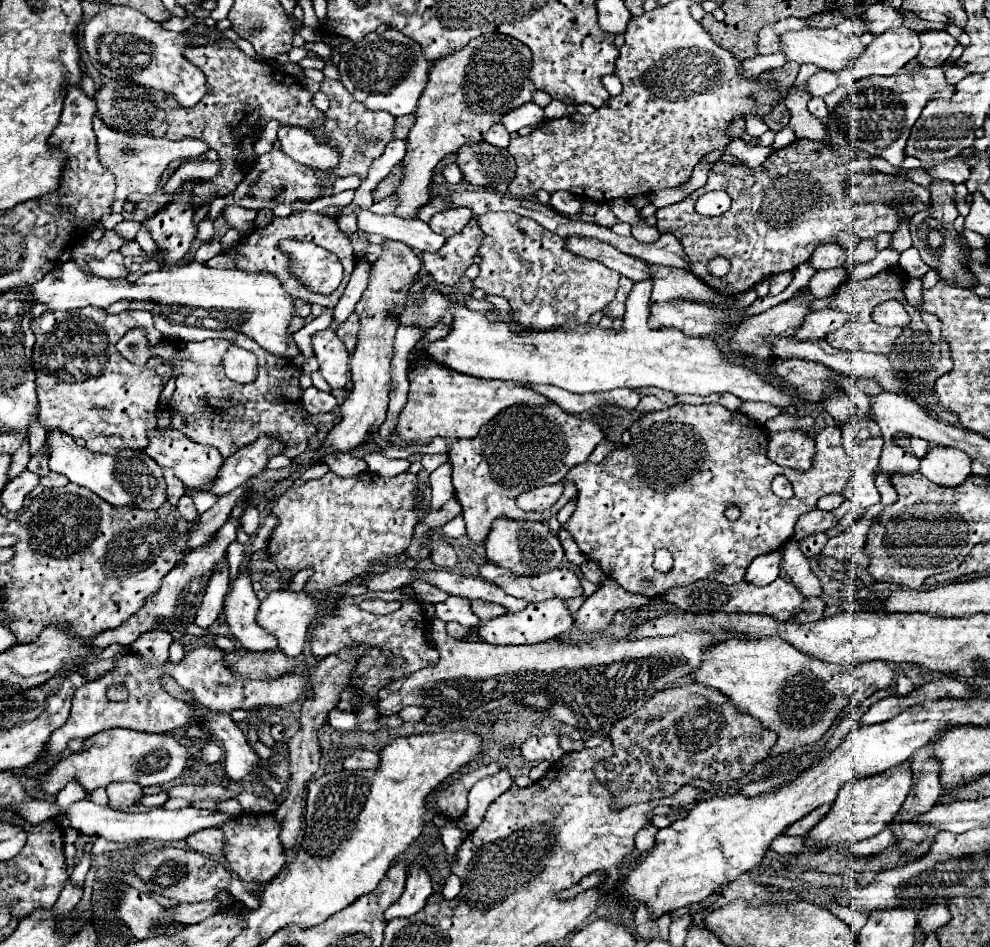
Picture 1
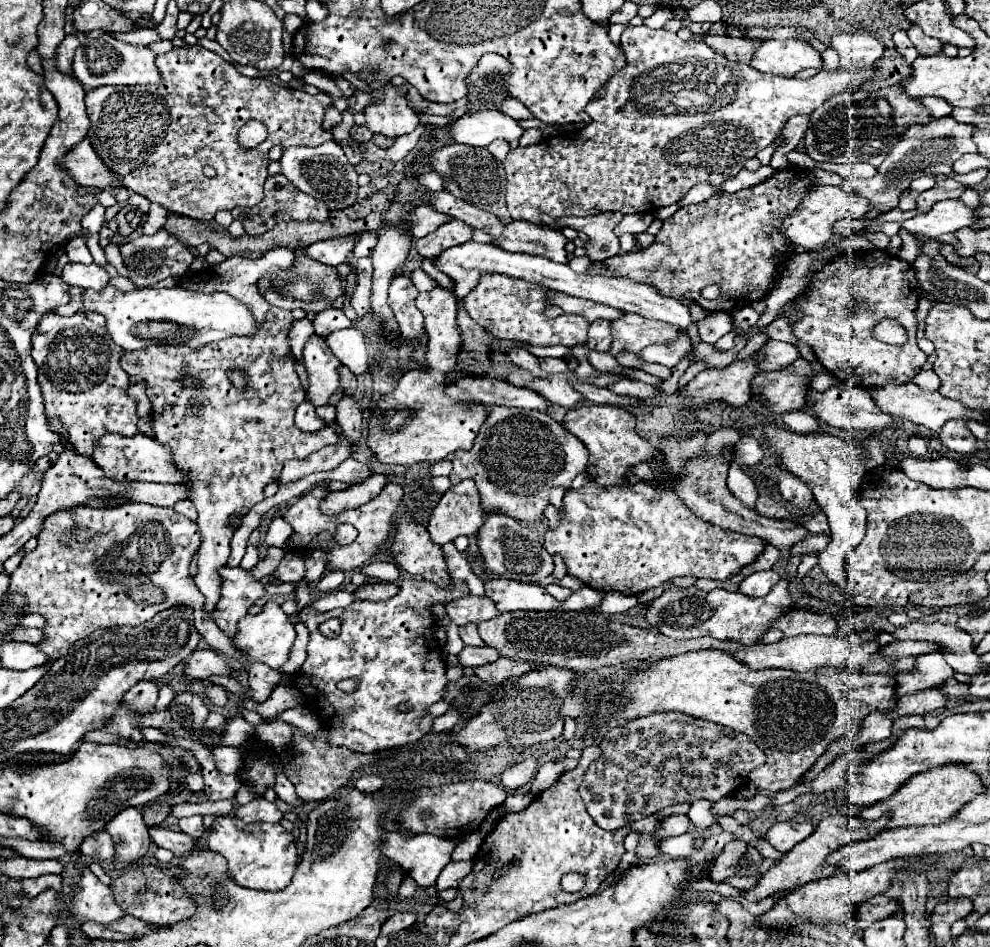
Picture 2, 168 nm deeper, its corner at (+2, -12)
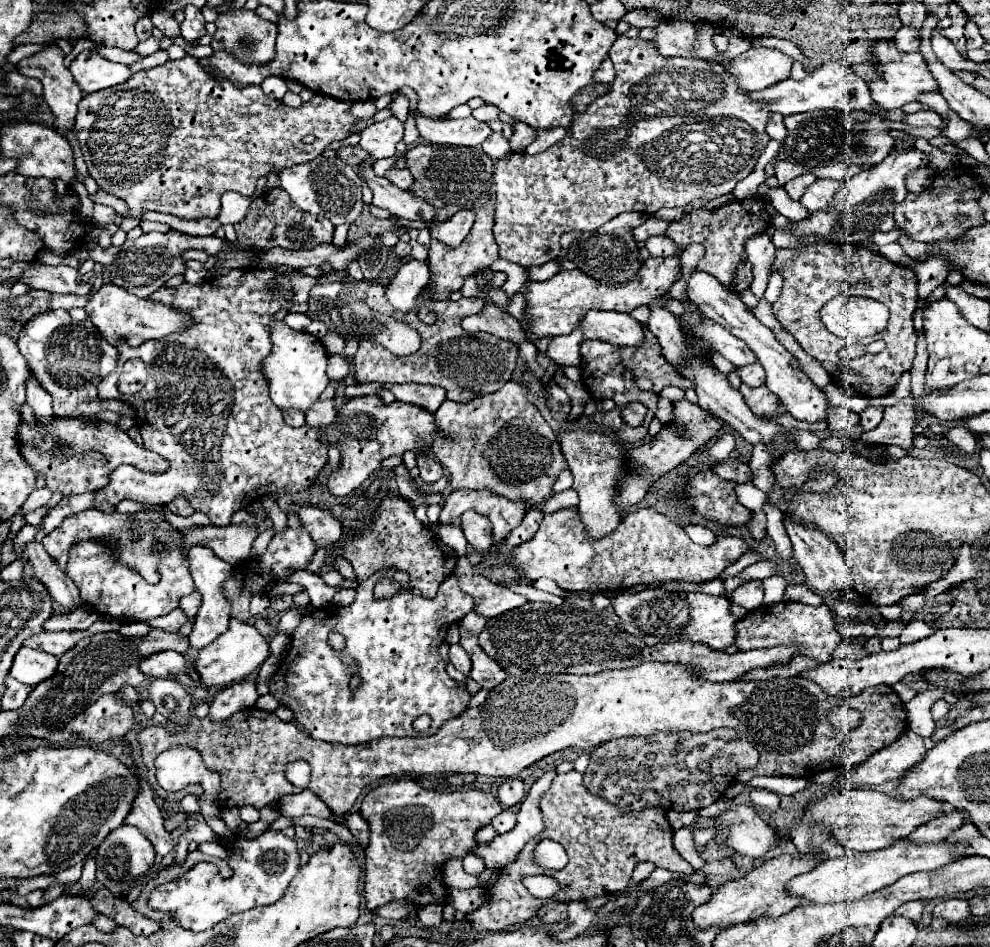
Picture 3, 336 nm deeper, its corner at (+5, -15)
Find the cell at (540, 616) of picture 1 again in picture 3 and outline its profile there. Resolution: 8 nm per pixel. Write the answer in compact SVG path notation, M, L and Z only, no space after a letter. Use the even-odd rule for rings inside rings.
M456 643L456 645L450 645L450 661L452 661L454 667L456 667L460 673L464 673L464 675L468 675L470 669L472 669L470 657L466 655L466 651L464 651L458 643Z

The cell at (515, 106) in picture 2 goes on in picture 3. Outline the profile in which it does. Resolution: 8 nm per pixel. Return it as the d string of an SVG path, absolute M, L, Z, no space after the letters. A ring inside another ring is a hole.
M482 105L482 107L474 109L472 115L474 115L476 119L480 119L480 121L494 121L494 119L500 117L500 111L498 111L498 107L494 107L494 105Z

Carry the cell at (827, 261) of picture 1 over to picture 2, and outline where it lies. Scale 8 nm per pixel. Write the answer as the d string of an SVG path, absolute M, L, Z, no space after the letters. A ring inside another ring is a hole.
M815 186L805 194L799 208L781 222L781 230L787 236L787 240L791 240L793 244L801 244L805 248L817 248L831 238L833 222L837 222L841 218L861 220L861 218L865 218L867 208L869 206L867 206L865 198L861 198L857 194L843 192L839 186Z

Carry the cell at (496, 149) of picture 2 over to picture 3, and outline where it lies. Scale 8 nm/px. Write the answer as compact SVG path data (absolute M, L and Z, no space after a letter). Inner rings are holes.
M492 133L484 143L482 149L488 157L492 159L502 159L508 151L510 151L510 143L506 141L506 137L502 133Z

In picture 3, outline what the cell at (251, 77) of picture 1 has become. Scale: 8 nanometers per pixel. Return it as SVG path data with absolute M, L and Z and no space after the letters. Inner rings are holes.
M186 55L138 71L128 83L120 83L120 87L108 87L82 97L74 133L90 175L102 191L122 197L128 203L130 217L152 209L180 219L202 219L218 217L220 197L226 191L252 195L258 177L268 175L272 169L280 171L282 167L306 163L320 155L330 143L346 139L356 121L348 113L350 105L352 103L328 99L328 95L318 93L312 101L294 109L264 95L260 85L236 87L228 79L218 79L212 71L204 69L196 57ZM240 97L256 97L256 101L250 105Z

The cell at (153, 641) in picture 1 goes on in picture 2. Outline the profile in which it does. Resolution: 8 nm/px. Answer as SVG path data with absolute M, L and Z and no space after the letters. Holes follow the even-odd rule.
M141 680L133 688L129 688L121 700L127 712L139 712L139 714L153 712L155 702L157 702L157 682L147 680Z

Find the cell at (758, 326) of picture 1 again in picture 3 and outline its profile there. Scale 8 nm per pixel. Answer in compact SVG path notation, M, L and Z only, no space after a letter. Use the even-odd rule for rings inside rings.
M686 397L676 401L672 405L670 423L664 423L660 433L654 435L650 439L650 443L644 443L644 445L632 449L632 459L636 459L636 467L640 467L642 473L636 477L632 475L632 479L628 479L628 487L624 487L624 511L620 511L620 513L626 513L634 503L638 503L646 495L646 489L652 485L652 481L656 481L670 469L678 467L680 463L684 463L698 447L702 447L708 439L712 439L722 427L724 427L724 421L718 415L710 413L708 409L700 407L698 403L692 403Z

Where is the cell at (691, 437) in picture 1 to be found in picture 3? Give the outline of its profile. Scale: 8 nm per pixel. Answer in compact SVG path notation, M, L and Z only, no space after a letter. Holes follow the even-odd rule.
M566 507L554 513L544 515L540 521L540 529L536 535L528 541L516 547L516 557L514 557L514 567L524 567L526 579L536 581L540 577L548 577L556 581L562 589L566 591L588 591L588 593L618 593L618 591L628 591L632 585L638 583L664 583L664 581L710 581L720 577L720 573L736 563L746 551L748 545L744 539L732 537L732 535L718 535L716 541L710 547L696 545L690 541L686 531L670 521L666 515L656 511L654 507L640 507L634 513L626 513L620 521L620 525L606 537L602 539L590 539L586 537L588 527L580 519L578 507Z

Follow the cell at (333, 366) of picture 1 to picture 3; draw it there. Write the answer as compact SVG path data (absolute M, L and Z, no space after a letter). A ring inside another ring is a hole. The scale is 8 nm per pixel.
M270 323L272 329L272 355L268 355L268 361L264 361L264 375L270 385L272 401L280 409L298 409L306 413L310 405L318 401L318 395L326 389L328 377L326 377L326 363L328 353L324 345L306 331L294 331L286 323Z

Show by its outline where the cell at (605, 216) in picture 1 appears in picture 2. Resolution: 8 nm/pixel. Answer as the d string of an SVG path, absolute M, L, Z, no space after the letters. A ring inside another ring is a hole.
M629 214L625 216L617 226L615 226L615 234L623 236L625 232L631 232L631 234L643 234L649 224L653 220L653 214Z

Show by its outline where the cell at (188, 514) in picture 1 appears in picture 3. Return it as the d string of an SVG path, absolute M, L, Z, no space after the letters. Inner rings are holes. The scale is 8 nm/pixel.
M174 499L172 503L168 503L166 505L172 513L176 513L176 515L182 515L182 517L190 517L194 511L192 511L192 507L188 507L188 503L184 503L184 499Z

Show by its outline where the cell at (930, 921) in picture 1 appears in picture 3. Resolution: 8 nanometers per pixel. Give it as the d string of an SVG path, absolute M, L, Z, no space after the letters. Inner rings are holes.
M962 899L942 901L942 903L936 907L936 913L934 913L934 917L942 917L942 919L946 919L950 925L959 924L960 921L964 921L968 915L970 915L970 907L968 907L968 903L962 901Z

